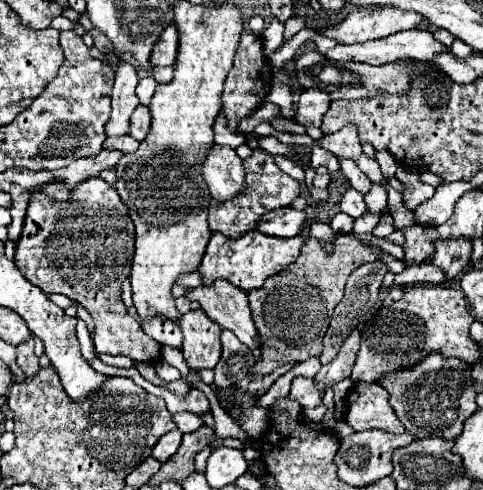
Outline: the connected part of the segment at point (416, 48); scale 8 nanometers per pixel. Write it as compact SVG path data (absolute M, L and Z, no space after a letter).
M423 29L413 31L399 31L395 35L389 35L385 39L361 43L361 45L337 45L325 53L325 59L329 61L359 61L369 65L381 65L381 63L393 63L397 59L419 59L429 61L437 51L441 51L443 45Z

